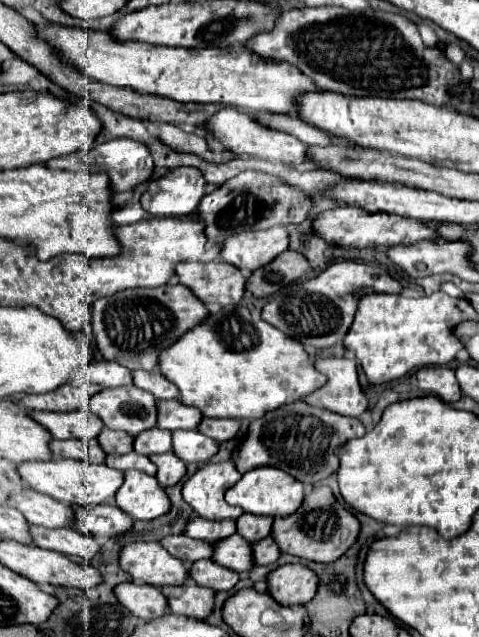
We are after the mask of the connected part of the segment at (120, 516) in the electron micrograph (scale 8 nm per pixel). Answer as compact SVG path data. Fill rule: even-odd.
M109 503L95 505L93 511L81 505L71 505L71 511L73 511L75 529L99 539L125 533L133 525L133 519L127 513L123 513L117 505L109 505Z

